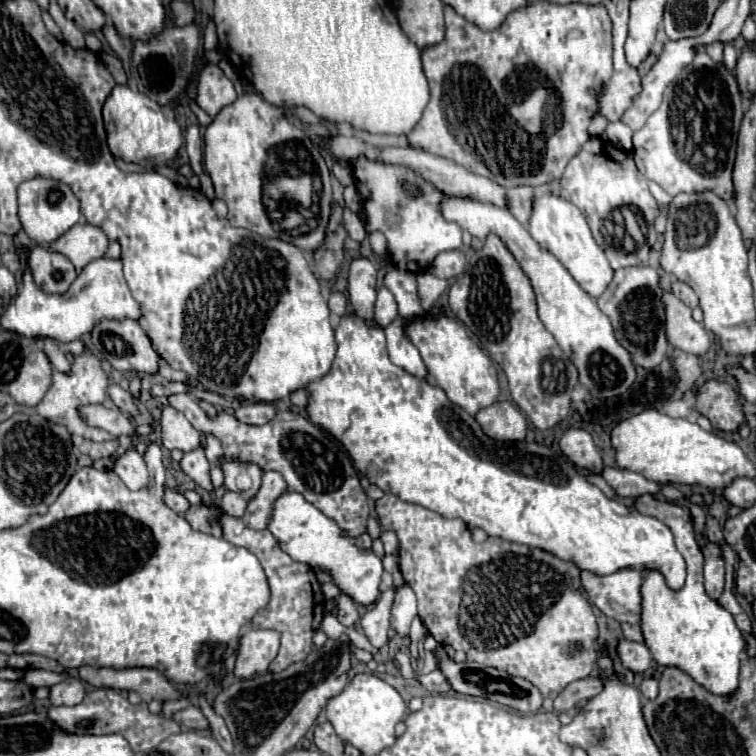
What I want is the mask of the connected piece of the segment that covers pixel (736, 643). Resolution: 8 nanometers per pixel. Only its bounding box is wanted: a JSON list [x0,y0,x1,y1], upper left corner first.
[632,493,744,695]

